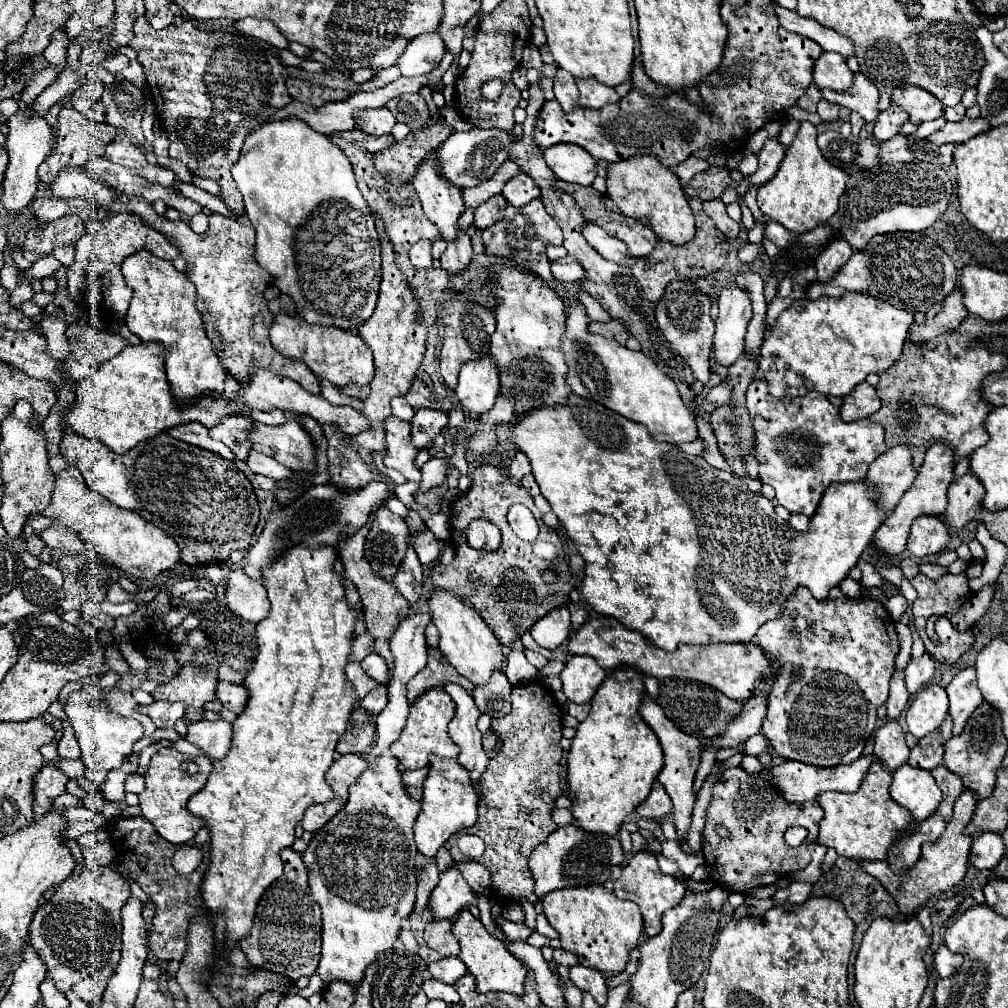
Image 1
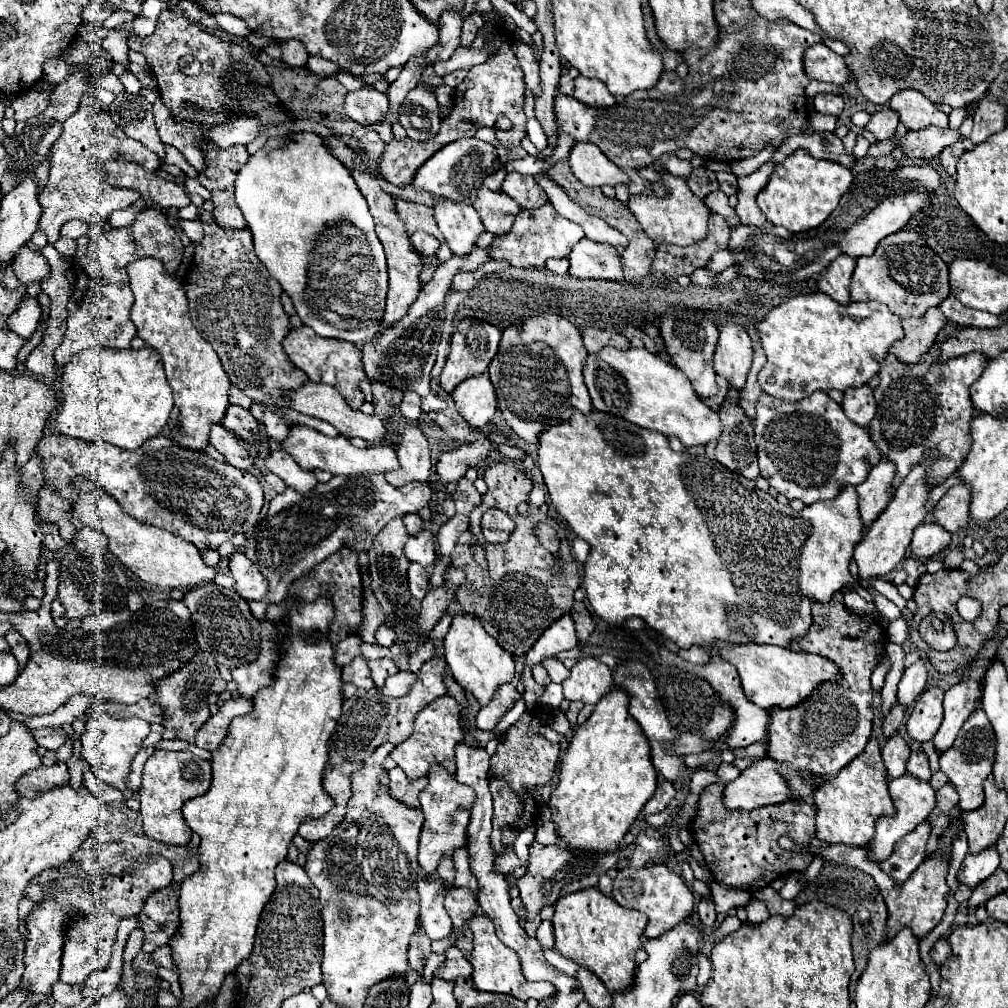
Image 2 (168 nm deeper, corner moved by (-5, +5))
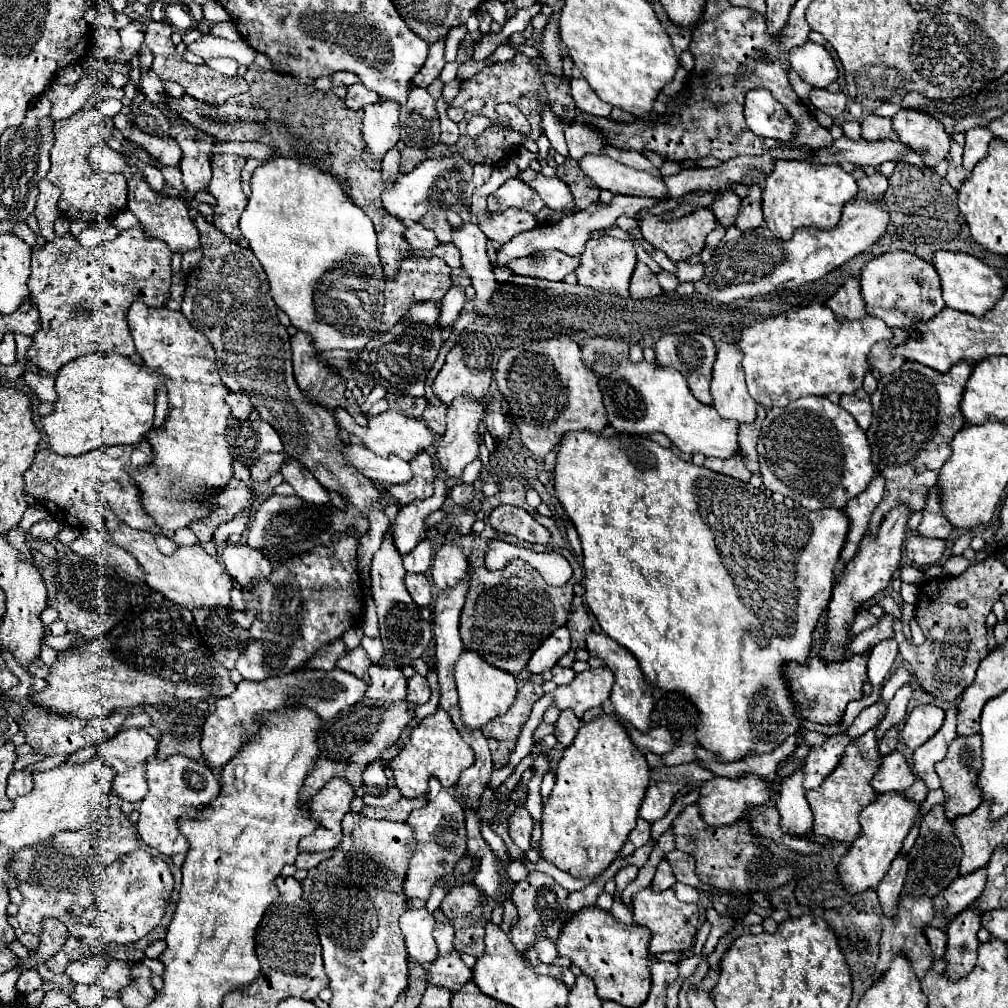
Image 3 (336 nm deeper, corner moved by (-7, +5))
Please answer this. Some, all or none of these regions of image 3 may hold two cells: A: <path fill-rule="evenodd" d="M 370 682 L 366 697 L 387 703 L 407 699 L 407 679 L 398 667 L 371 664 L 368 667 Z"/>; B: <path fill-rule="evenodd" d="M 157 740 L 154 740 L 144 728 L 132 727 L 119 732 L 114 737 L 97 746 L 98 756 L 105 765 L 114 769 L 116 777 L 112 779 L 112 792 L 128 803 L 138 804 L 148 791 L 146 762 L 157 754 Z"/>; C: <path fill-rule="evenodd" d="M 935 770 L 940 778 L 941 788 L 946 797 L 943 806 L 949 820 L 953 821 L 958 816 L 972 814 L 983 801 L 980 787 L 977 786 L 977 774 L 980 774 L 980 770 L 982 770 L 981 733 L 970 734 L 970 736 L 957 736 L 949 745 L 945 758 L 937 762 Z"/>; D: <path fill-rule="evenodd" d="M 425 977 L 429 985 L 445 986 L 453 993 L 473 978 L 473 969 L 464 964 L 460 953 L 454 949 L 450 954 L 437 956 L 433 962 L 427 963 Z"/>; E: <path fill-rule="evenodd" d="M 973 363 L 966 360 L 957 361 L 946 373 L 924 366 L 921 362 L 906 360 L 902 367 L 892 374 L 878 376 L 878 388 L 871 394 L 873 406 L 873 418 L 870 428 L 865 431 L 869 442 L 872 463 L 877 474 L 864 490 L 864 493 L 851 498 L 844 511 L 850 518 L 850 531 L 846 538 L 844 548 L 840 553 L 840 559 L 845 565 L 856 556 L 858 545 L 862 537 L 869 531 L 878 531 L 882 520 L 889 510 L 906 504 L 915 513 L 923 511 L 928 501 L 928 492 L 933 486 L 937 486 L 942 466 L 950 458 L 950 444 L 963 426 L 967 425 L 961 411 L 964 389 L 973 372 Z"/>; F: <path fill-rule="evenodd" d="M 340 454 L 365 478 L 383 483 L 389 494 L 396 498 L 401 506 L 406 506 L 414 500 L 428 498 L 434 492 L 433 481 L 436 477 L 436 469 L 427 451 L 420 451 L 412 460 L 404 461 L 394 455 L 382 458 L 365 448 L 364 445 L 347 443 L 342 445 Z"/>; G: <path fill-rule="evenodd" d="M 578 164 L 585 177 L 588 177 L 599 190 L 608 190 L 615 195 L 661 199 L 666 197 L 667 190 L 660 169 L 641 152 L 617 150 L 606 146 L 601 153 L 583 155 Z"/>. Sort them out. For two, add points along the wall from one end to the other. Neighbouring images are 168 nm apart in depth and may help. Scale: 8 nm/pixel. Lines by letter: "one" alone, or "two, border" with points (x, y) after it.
A: one
B: one
C: one
D: one
E: two, border (877, 473), (884, 479), (884, 491), (871, 513), (868, 523), (869, 530)
F: two, border (409, 461), (411, 477), (406, 481), (390, 483), (386, 486)
G: two, border (601, 153), (604, 152), (630, 167), (661, 177)

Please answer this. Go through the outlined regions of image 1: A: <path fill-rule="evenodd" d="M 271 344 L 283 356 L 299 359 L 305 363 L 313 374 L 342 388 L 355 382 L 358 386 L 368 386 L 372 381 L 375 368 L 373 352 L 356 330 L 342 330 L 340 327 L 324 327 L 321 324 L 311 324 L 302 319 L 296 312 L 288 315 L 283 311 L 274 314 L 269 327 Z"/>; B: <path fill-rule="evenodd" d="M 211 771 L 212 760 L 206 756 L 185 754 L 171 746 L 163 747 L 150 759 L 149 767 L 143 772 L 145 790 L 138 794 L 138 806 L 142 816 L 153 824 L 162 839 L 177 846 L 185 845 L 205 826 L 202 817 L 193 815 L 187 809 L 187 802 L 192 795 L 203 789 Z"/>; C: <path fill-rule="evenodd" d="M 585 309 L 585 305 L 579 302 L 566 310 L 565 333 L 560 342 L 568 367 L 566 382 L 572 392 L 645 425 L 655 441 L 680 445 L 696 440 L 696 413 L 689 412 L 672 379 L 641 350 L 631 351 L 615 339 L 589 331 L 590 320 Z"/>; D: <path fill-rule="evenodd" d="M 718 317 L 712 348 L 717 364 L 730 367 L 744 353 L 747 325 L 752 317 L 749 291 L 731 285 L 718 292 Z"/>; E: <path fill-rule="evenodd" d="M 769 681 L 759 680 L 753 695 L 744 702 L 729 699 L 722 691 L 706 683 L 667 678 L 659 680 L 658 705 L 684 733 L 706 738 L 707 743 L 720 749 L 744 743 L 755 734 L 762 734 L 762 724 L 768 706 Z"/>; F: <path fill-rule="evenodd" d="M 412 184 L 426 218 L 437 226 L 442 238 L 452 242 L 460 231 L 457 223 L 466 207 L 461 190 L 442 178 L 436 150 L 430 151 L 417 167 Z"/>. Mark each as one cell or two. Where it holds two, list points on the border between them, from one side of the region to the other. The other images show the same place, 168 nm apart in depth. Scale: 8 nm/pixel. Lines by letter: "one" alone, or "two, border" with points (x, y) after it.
A: one
B: one
C: one
D: one
E: two, border (744, 702), (740, 711), (726, 728), (720, 734), (707, 739)
F: one

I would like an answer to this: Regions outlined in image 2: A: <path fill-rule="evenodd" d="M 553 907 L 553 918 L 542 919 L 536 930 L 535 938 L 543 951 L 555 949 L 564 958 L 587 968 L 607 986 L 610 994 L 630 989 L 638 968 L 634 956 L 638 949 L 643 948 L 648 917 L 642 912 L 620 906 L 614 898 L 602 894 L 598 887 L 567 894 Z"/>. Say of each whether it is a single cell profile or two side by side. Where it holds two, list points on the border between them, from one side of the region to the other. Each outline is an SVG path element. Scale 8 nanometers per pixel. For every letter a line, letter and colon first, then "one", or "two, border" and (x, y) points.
A: two, border (551, 920), (553, 934), (554, 948)

